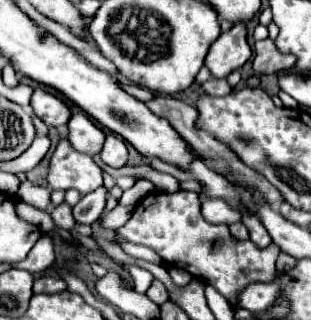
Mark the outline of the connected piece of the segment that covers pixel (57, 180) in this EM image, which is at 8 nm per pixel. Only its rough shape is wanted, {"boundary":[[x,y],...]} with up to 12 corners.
{"boundary":[[67,126],[51,156],[47,184],[81,194],[103,184],[103,170],[67,142]]}

